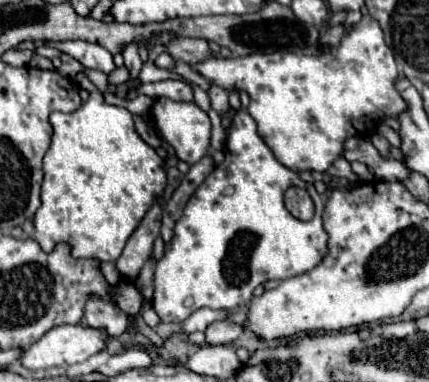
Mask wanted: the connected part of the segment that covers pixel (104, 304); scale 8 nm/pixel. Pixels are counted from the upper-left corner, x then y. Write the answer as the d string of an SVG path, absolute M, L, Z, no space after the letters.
M89 295L85 303L85 323L91 327L103 327L109 337L117 337L127 329L127 315L113 301Z

